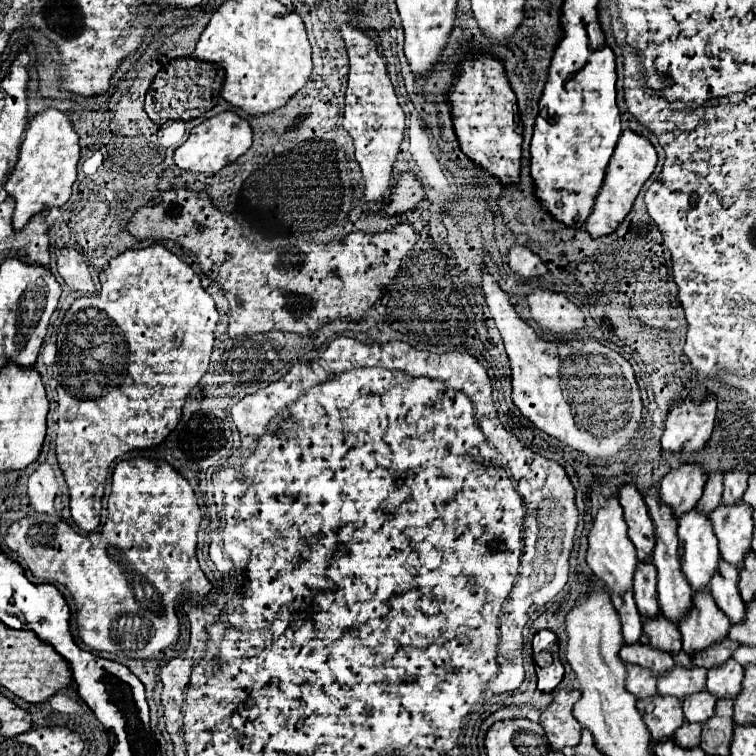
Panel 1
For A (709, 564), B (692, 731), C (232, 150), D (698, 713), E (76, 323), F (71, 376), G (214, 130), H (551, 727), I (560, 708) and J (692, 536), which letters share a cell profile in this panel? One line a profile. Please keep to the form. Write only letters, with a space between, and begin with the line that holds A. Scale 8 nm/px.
A J
B
C G
D
E F
H I

